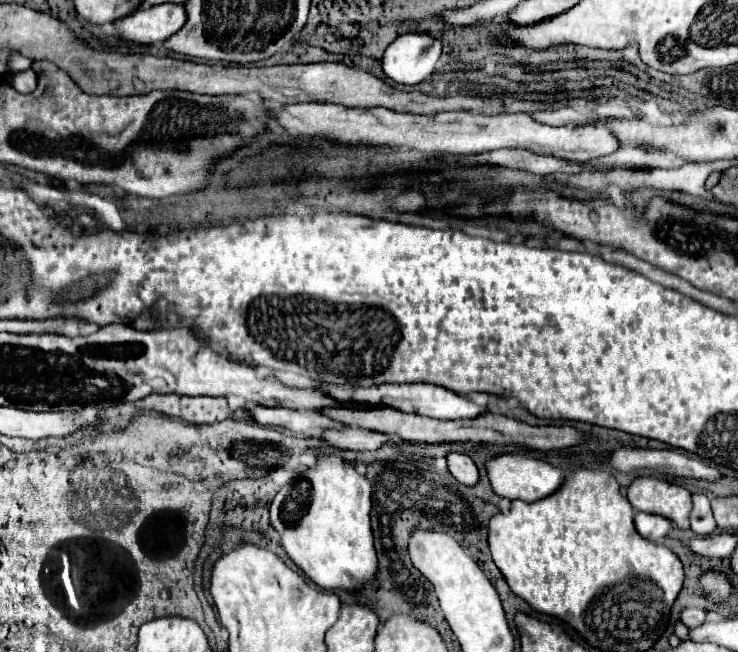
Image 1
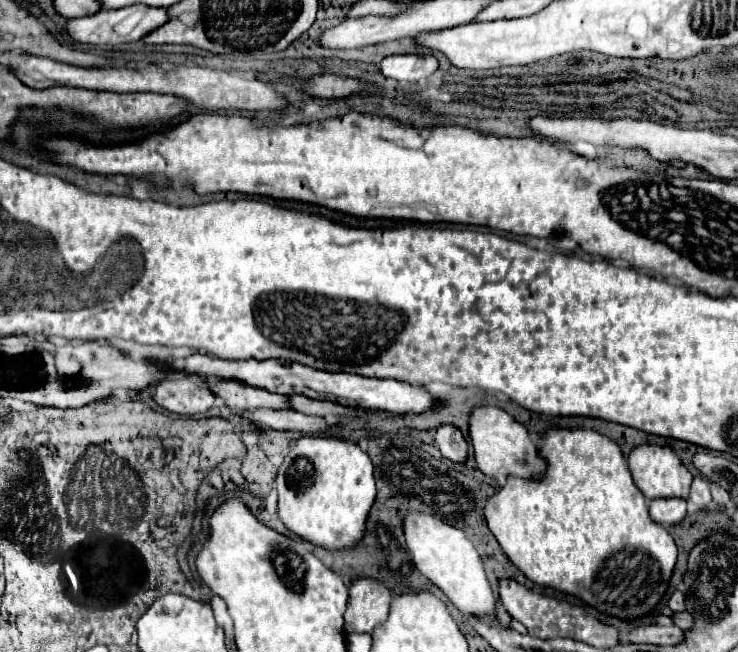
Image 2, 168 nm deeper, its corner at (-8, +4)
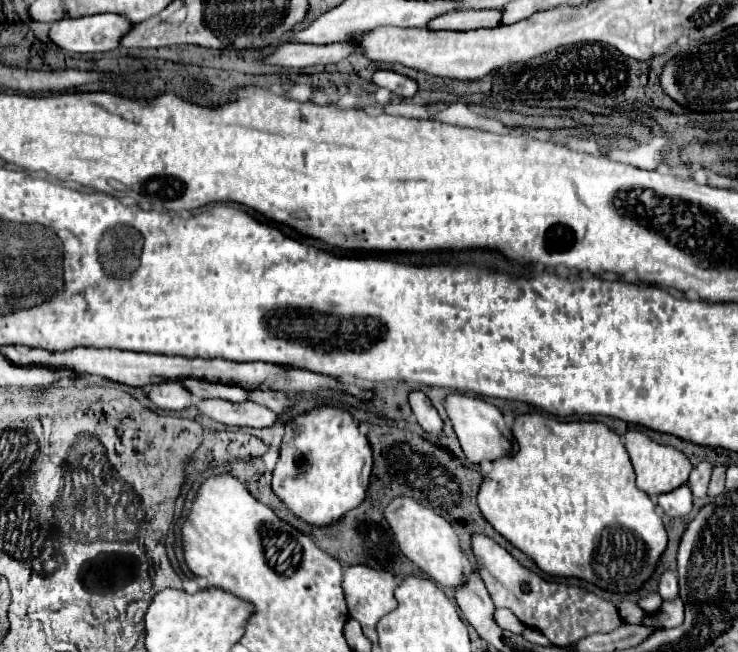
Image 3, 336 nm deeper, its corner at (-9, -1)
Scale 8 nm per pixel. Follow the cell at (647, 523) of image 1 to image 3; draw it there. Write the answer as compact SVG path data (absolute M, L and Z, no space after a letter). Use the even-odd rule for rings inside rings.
M689 484L679 486L677 490L673 490L669 494L661 494L659 506L671 518L687 516L691 512L691 506L693 506L693 496L691 496L691 490L689 490Z

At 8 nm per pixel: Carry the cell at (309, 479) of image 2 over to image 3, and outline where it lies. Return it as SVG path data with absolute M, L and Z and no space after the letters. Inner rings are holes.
M317 406L307 410L285 424L285 436L279 450L279 460L273 470L273 492L287 504L287 508L315 526L329 526L339 520L347 510L359 506L365 498L365 490L371 476L371 446L359 432L353 416L337 406Z

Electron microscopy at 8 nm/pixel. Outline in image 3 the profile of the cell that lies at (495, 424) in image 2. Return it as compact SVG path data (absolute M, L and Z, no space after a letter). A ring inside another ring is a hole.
M451 392L445 398L445 410L447 410L447 416L453 424L453 430L459 438L459 442L461 442L461 448L463 448L465 456L473 464L479 464L483 458L493 462L493 460L509 454L511 442L509 442L509 438L505 438L505 430L509 430L509 426L505 424L503 414L493 404L487 404L487 402L477 400L473 396Z

